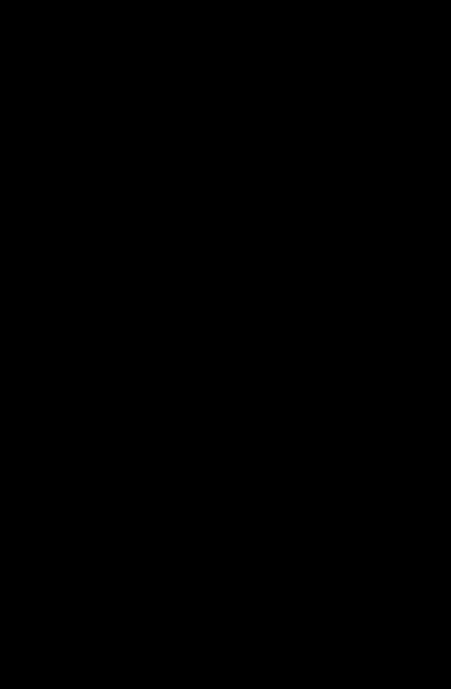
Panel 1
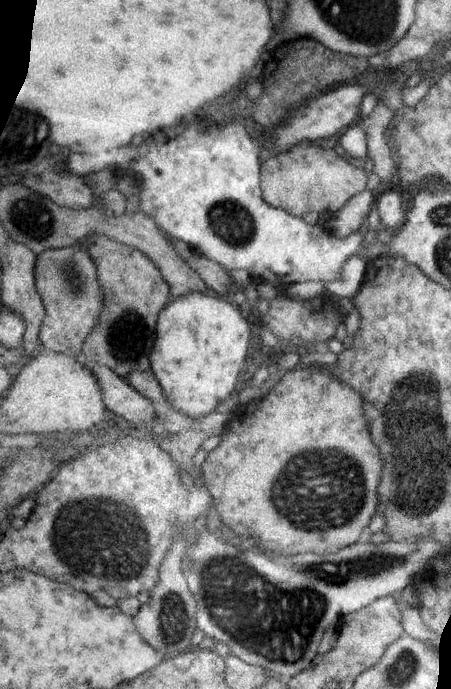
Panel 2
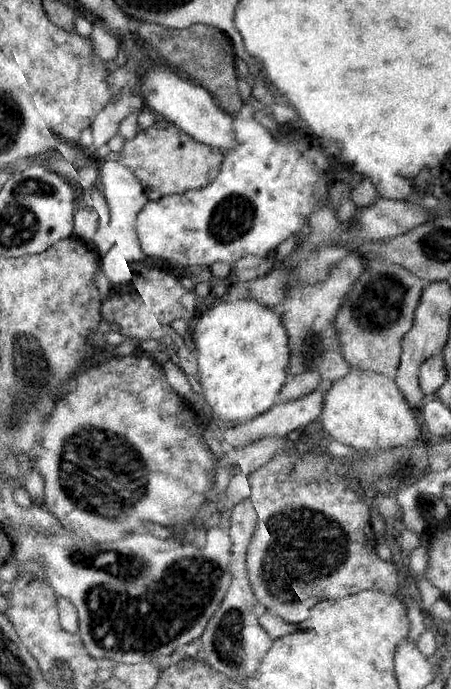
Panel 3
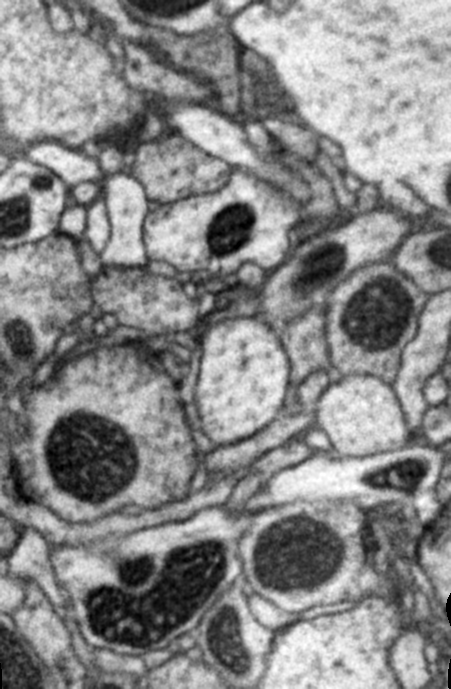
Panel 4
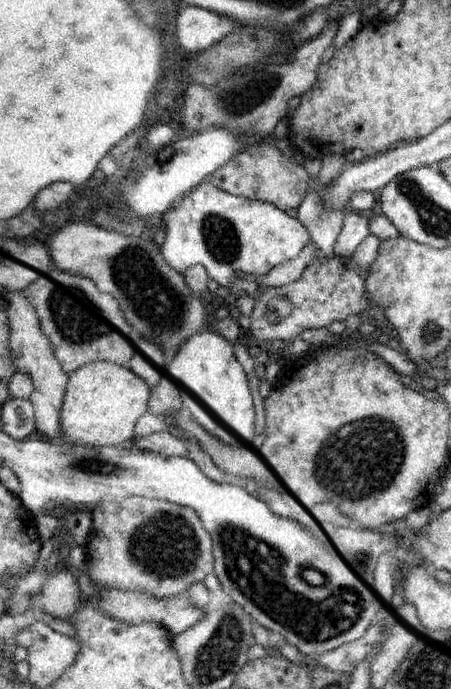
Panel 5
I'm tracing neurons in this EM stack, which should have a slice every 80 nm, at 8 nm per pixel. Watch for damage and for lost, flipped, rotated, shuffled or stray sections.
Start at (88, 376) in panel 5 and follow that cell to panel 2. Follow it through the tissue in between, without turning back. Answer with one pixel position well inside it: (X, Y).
(53, 392)

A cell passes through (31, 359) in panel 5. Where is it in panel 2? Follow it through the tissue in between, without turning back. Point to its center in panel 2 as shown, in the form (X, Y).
(16, 286)

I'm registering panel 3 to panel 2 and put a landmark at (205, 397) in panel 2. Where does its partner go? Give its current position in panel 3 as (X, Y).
(230, 391)

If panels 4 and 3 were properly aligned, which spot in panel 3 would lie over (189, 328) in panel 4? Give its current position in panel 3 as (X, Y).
(185, 319)

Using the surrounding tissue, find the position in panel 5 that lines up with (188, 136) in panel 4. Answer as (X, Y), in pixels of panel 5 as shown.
(258, 140)

